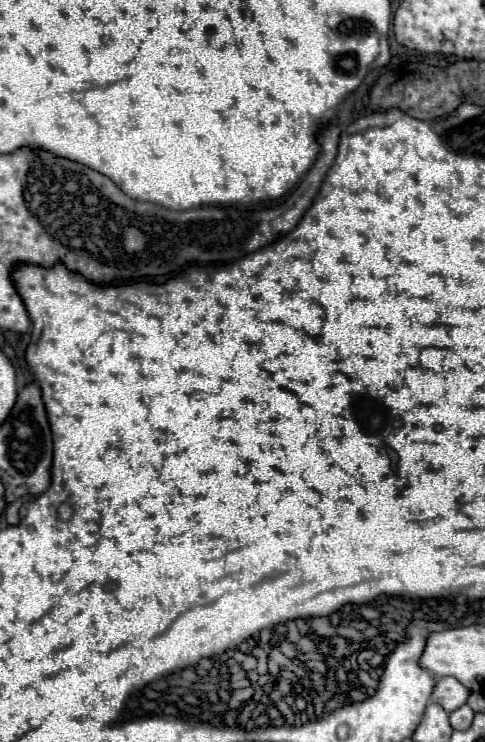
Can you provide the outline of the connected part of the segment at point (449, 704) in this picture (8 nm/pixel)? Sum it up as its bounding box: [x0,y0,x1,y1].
[430,676,468,712]

